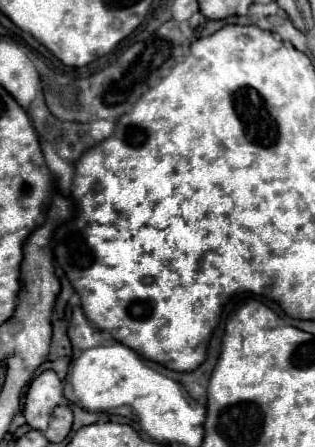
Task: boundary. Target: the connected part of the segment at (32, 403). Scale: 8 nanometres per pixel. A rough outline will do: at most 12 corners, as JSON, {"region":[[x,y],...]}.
{"region":[[48,369],[26,391],[24,415],[32,429],[48,427],[64,403],[62,381]]}

